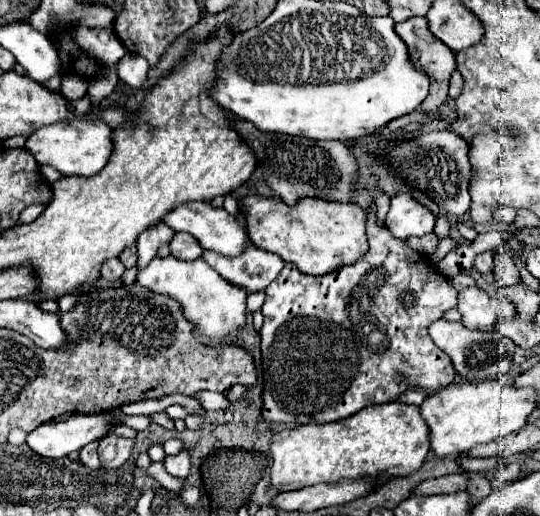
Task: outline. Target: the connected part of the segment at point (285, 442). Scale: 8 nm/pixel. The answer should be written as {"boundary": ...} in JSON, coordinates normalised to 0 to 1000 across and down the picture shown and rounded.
{"boundary":[[[739,777],[683,785],[624,820],[569,820],[509,839],[502,847],[502,940],[513,952],[546,952],[569,940],[669,928],[676,921],[754,924],[783,901],[791,878],[794,828],[772,785]]]}

